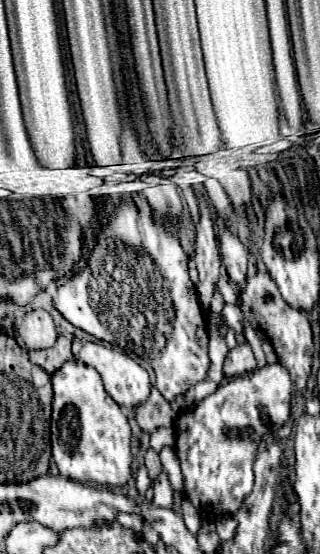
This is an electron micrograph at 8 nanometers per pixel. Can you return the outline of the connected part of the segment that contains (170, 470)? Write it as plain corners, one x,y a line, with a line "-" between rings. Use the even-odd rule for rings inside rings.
164,447
160,451
160,459
162,459
162,467
168,475
168,481
174,489
174,493
180,493
184,497
184,485
182,485
182,473
180,473
180,463
178,457
174,453
174,447

